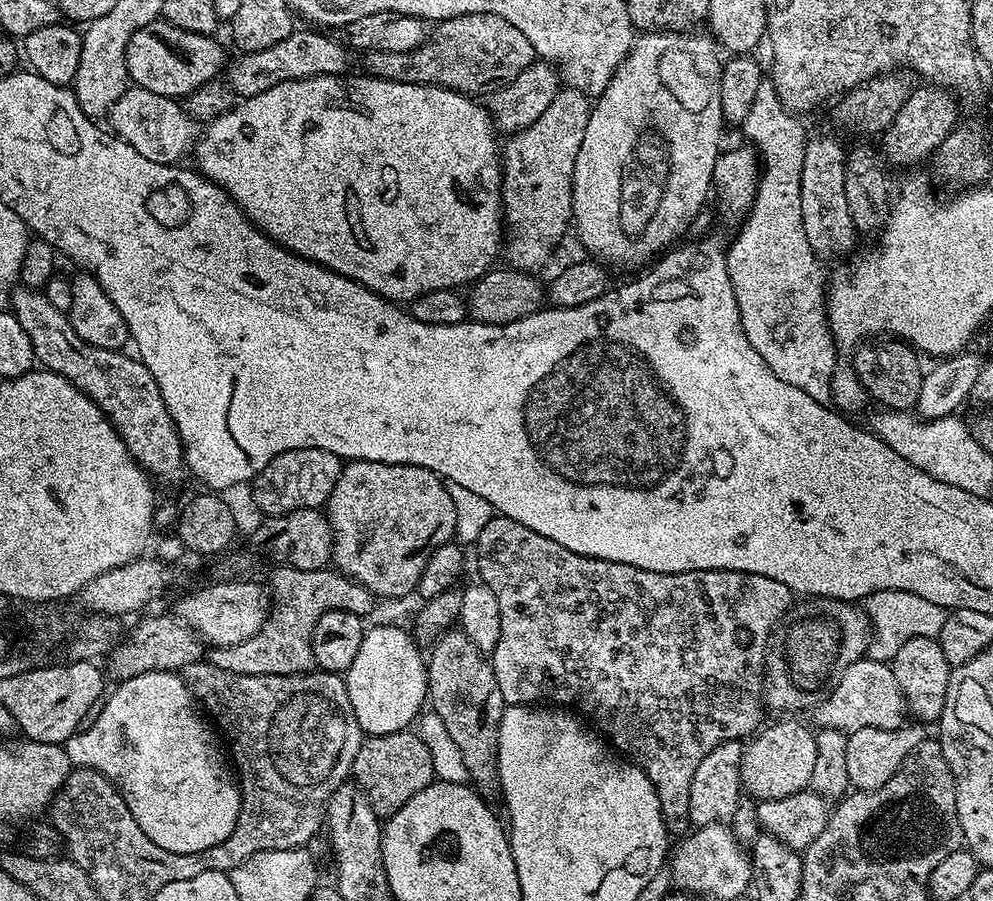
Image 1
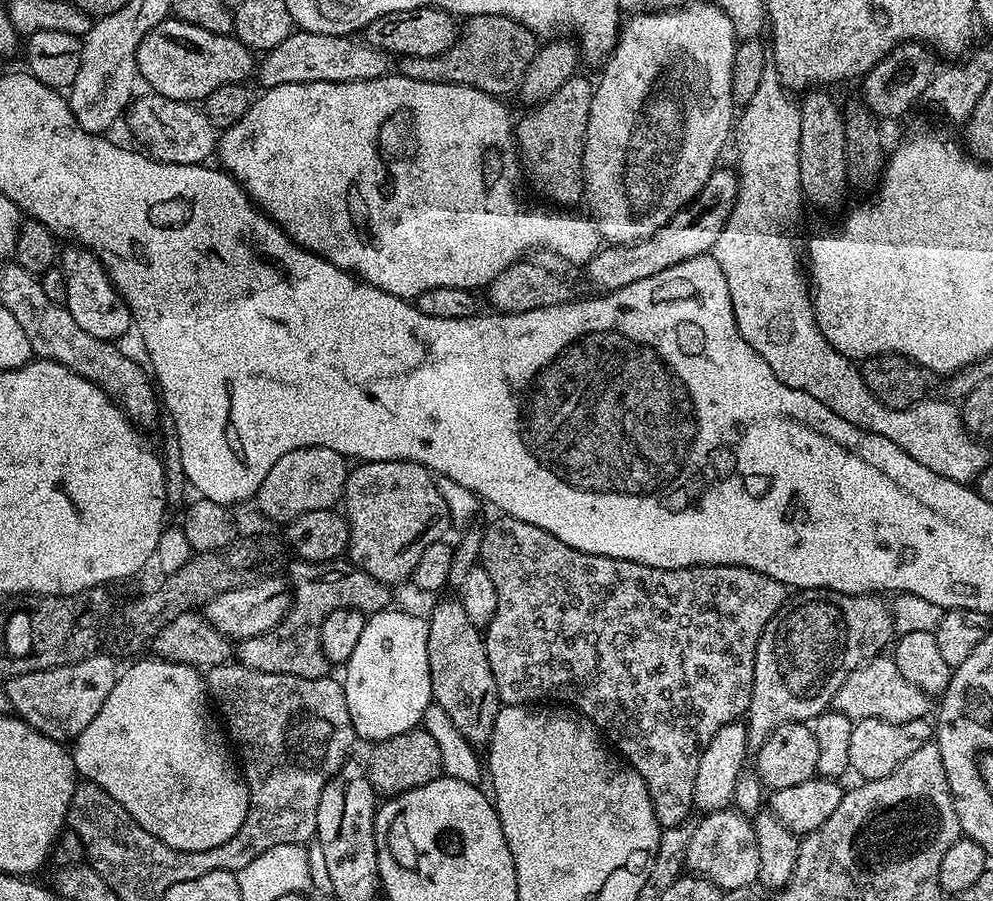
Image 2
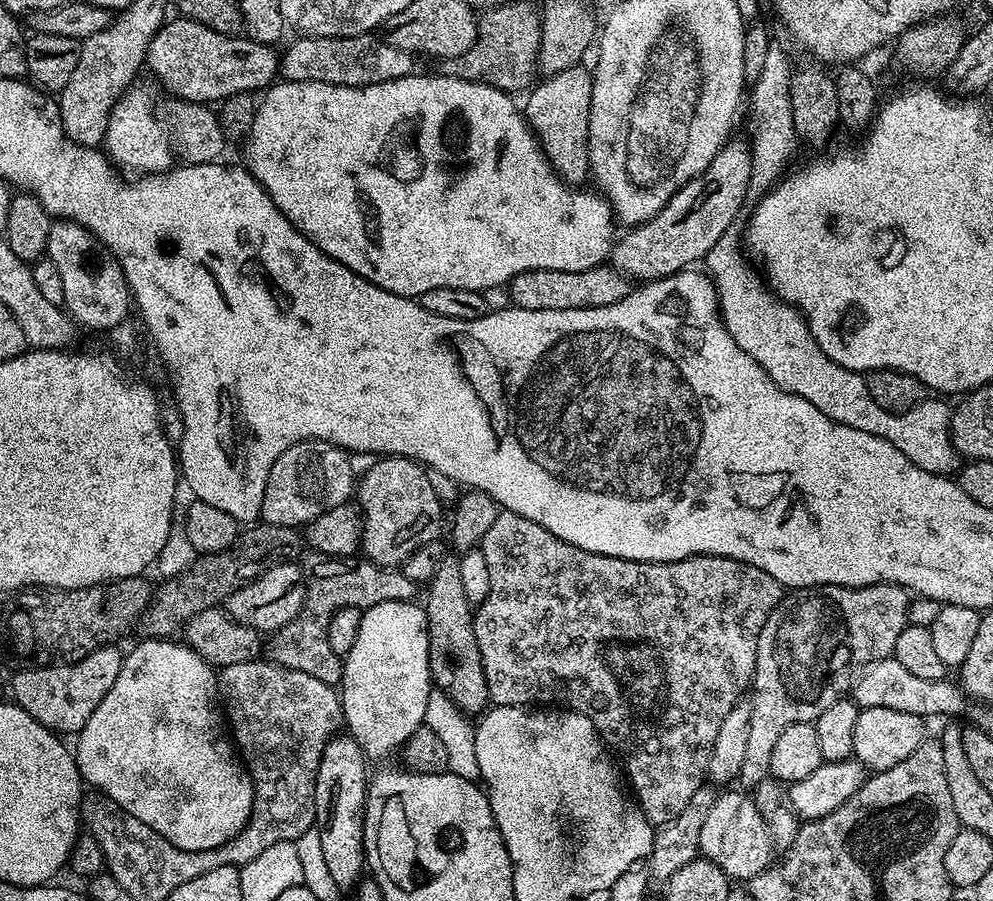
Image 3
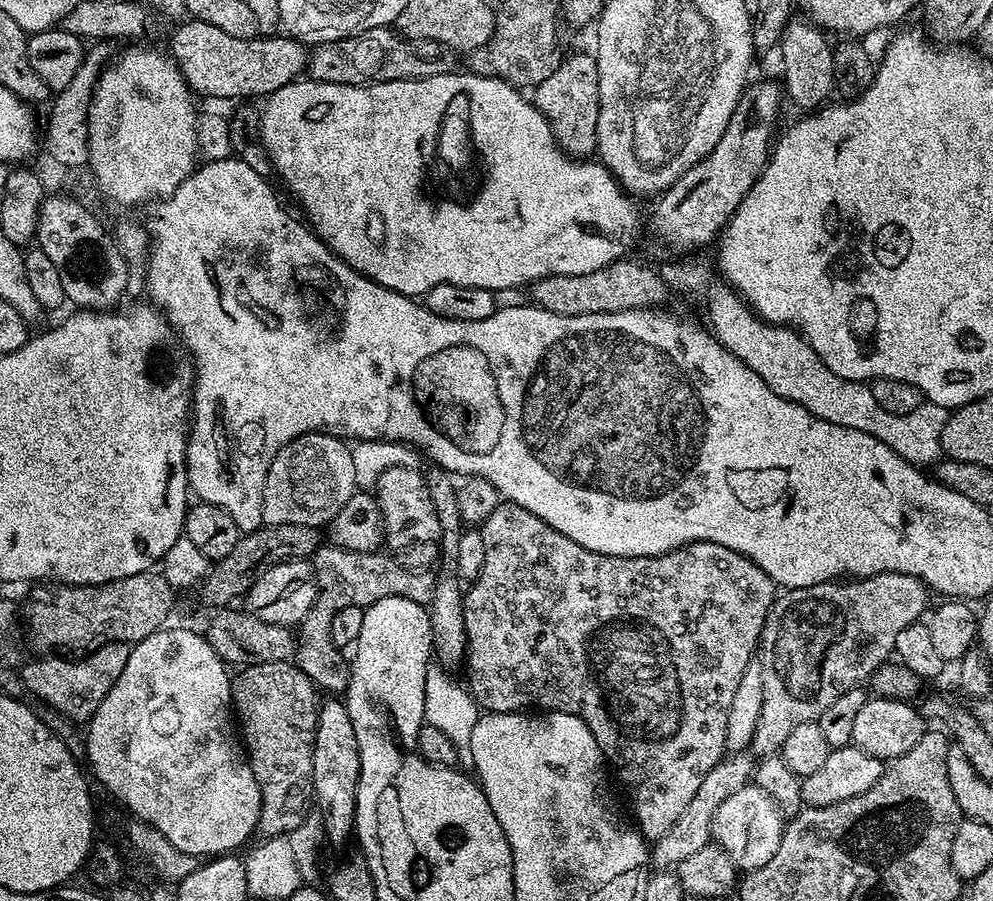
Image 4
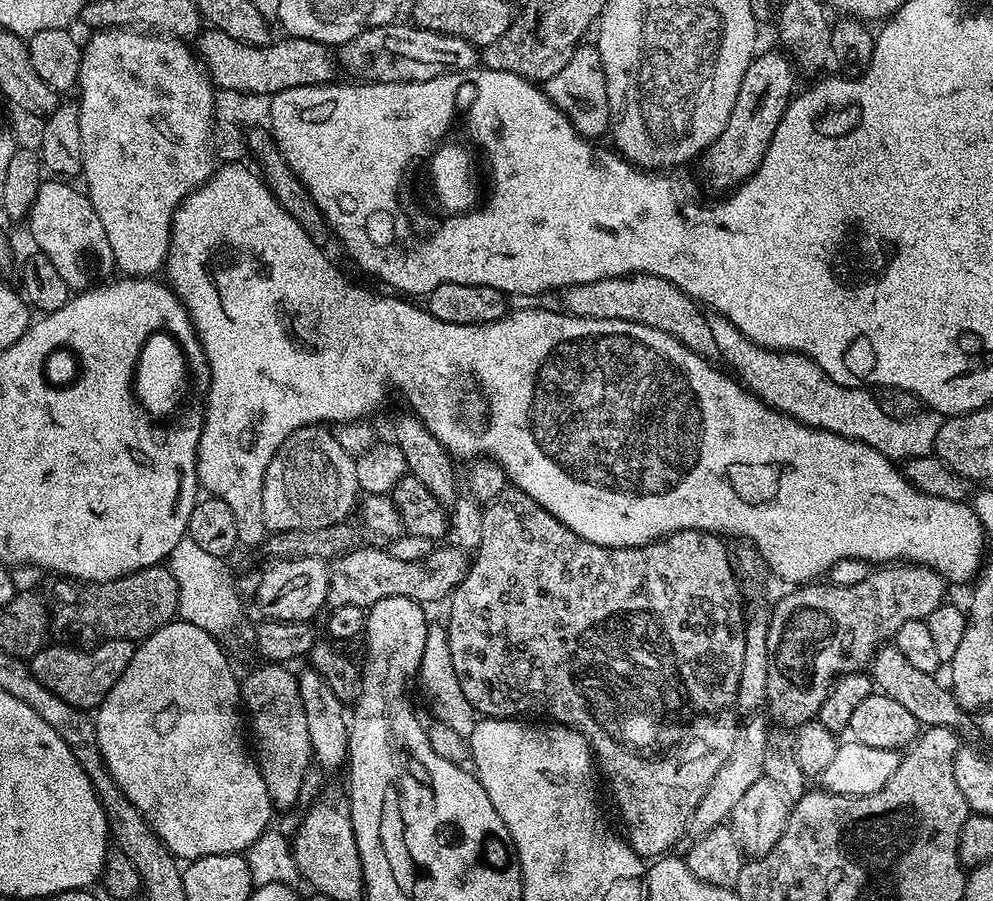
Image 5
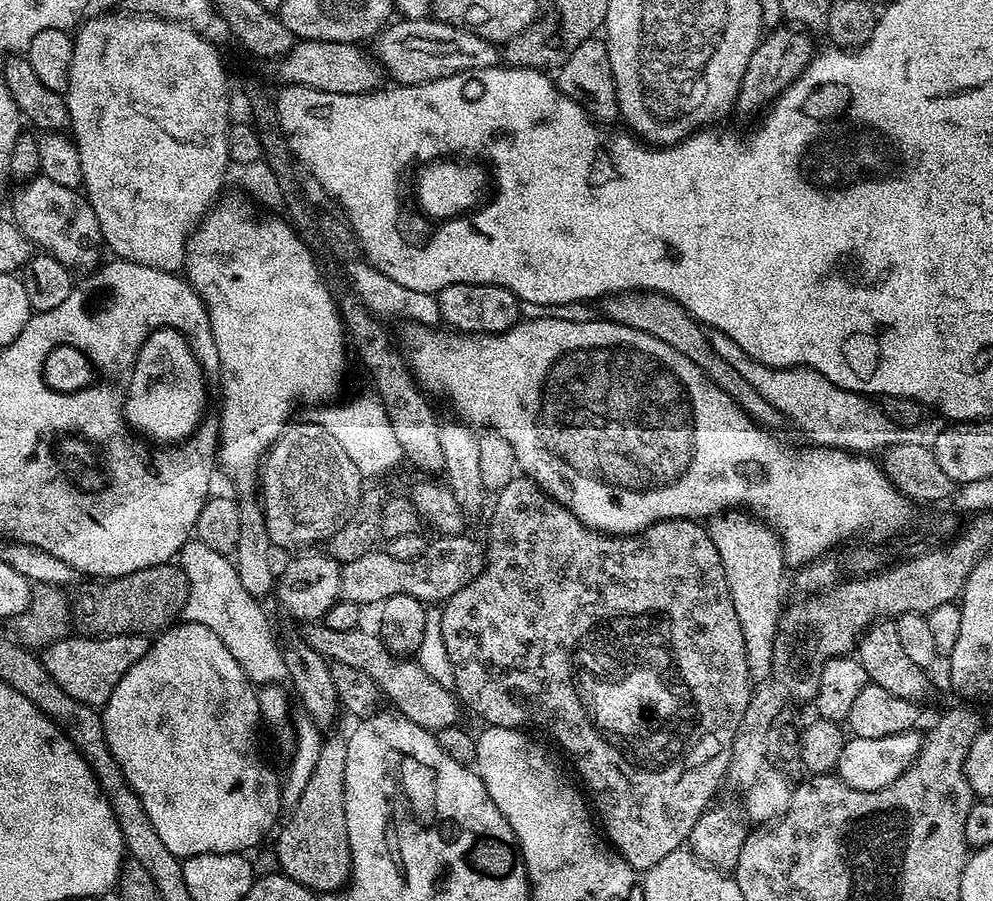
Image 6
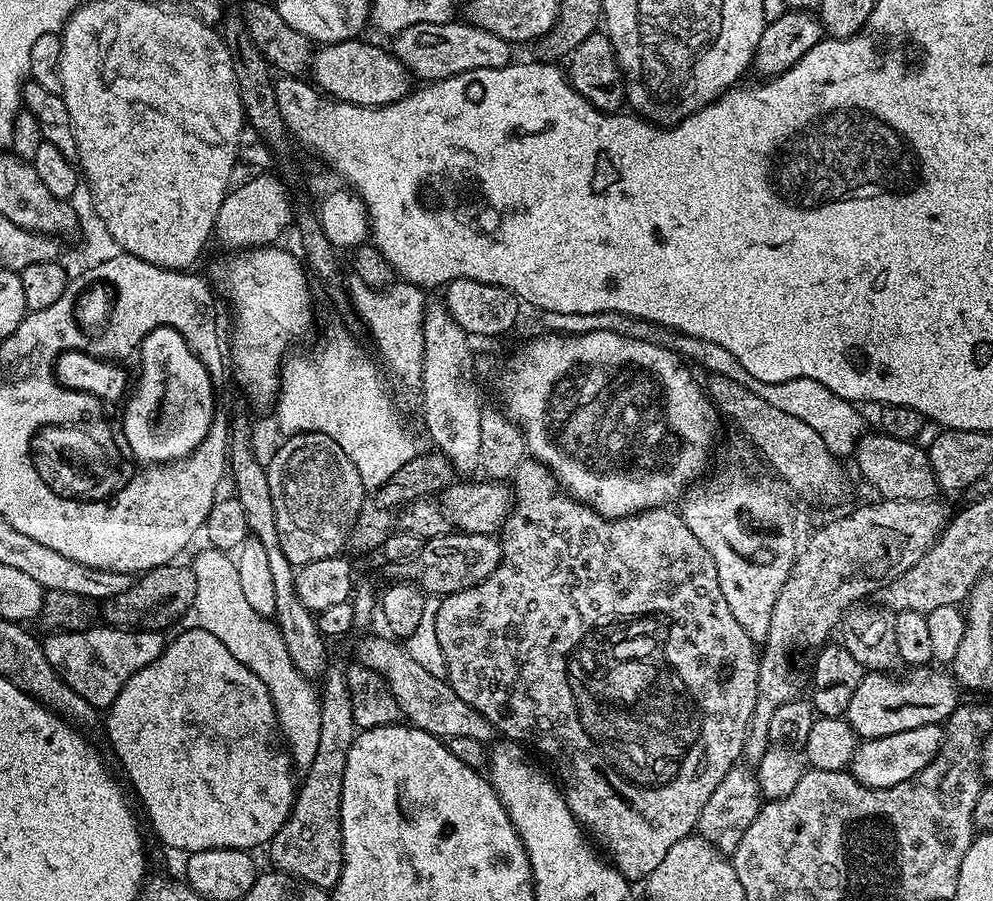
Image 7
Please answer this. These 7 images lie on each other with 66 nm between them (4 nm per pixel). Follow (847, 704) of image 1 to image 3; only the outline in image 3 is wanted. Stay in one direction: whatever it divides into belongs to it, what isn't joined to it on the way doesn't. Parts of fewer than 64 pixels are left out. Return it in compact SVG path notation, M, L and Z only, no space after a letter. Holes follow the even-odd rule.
M889 658L874 662L870 667L864 669L854 685L854 699L860 708L886 706L886 710L904 710L906 714L914 714L925 718L931 718L931 716L956 716L964 708L966 693L959 683L953 682L951 684L950 680L948 678L942 680L918 678L918 674L910 674L910 670L906 670L906 666L902 666L902 662Z

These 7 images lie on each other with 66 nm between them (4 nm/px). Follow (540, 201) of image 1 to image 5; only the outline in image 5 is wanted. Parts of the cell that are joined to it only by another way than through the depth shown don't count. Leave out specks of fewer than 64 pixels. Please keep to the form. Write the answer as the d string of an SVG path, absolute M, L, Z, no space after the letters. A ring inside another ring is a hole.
M584 42L570 54L570 62L554 74L554 78L543 81L544 92L552 99L554 106L587 140L593 142L601 139L600 135L610 128L610 106L606 98L606 70L602 70L602 54L598 54L595 43Z

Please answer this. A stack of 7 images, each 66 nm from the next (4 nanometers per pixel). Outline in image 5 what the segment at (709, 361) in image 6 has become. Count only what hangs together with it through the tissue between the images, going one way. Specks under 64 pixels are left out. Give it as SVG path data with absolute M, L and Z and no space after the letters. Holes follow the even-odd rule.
M636 272L632 276L615 276L602 278L598 282L575 284L563 289L562 296L563 311L570 316L638 322L642 326L662 330L678 338L678 342L682 342L702 358L713 362L720 360L718 342L714 342L714 334L710 334L710 322L705 309L666 278L658 278L649 272Z

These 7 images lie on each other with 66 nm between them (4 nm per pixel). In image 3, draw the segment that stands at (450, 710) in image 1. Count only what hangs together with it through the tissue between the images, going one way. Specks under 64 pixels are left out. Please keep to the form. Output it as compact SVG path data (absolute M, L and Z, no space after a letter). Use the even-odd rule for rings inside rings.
M445 555L438 574L426 585L428 601L423 601L424 613L428 615L428 665L432 671L433 685L445 692L461 712L476 718L489 707L486 690L486 674L482 670L482 654L474 638L472 617L474 608L466 598L462 586L462 574L457 557Z

